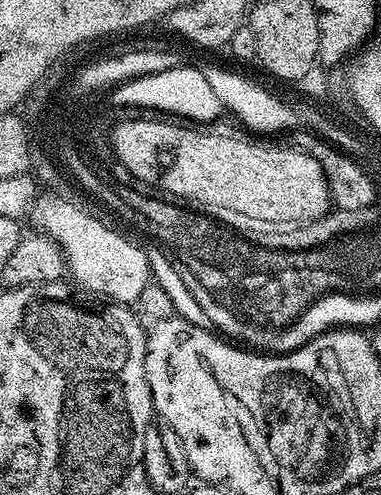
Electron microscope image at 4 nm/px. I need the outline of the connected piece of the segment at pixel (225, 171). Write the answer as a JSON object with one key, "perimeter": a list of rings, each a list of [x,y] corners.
{"perimeter":[[[143,117],[147,118],[135,118],[132,122],[123,122],[116,128],[115,132],[113,131],[115,155],[119,158],[119,162],[125,167],[132,179],[137,180],[137,178],[142,176],[144,170],[145,173],[151,174],[153,185],[160,186],[163,190],[168,190],[168,192],[163,191],[168,195],[178,196],[180,199],[188,198],[188,200],[183,199],[188,203],[198,204],[201,207],[205,202],[215,202],[215,206],[231,206],[231,210],[243,210],[243,214],[251,214],[251,218],[275,218],[275,222],[283,222],[283,218],[295,220],[295,214],[317,214],[322,219],[332,209],[331,193],[327,187],[327,181],[323,175],[321,164],[314,156],[302,148],[290,150],[287,146],[262,146],[259,142],[246,142],[243,138],[226,138],[222,132],[215,132],[212,138],[195,138],[195,128],[192,128],[190,125],[181,124],[185,126],[174,126],[173,123],[175,122],[171,120],[163,120],[167,122],[154,122],[154,117]]]}

